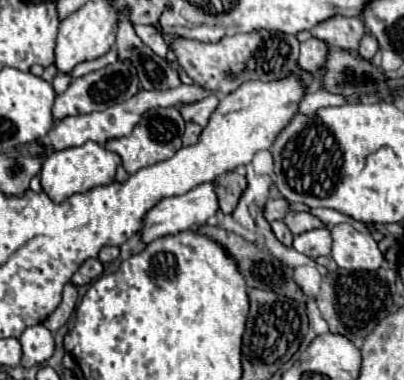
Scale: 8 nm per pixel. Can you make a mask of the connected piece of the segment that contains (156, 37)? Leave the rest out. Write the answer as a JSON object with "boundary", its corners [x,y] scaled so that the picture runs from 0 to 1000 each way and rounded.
{"boundary":[[[332,68],[332,74],[337,74],[337,89],[351,100],[351,111],[361,121],[371,121],[396,153],[411,153],[416,121],[411,121],[401,89],[386,74],[376,74],[376,68]]]}

